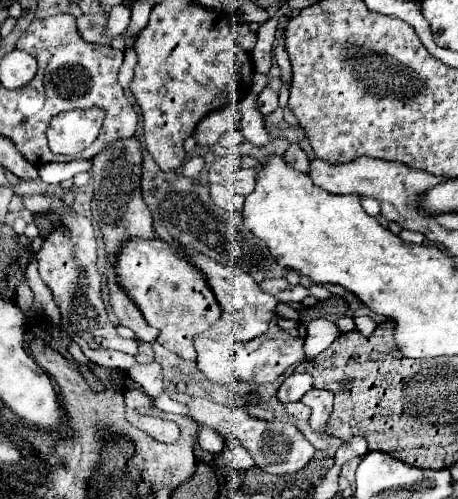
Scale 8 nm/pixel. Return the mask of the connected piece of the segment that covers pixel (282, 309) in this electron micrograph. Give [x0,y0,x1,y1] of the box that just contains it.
[276,302,300,320]

